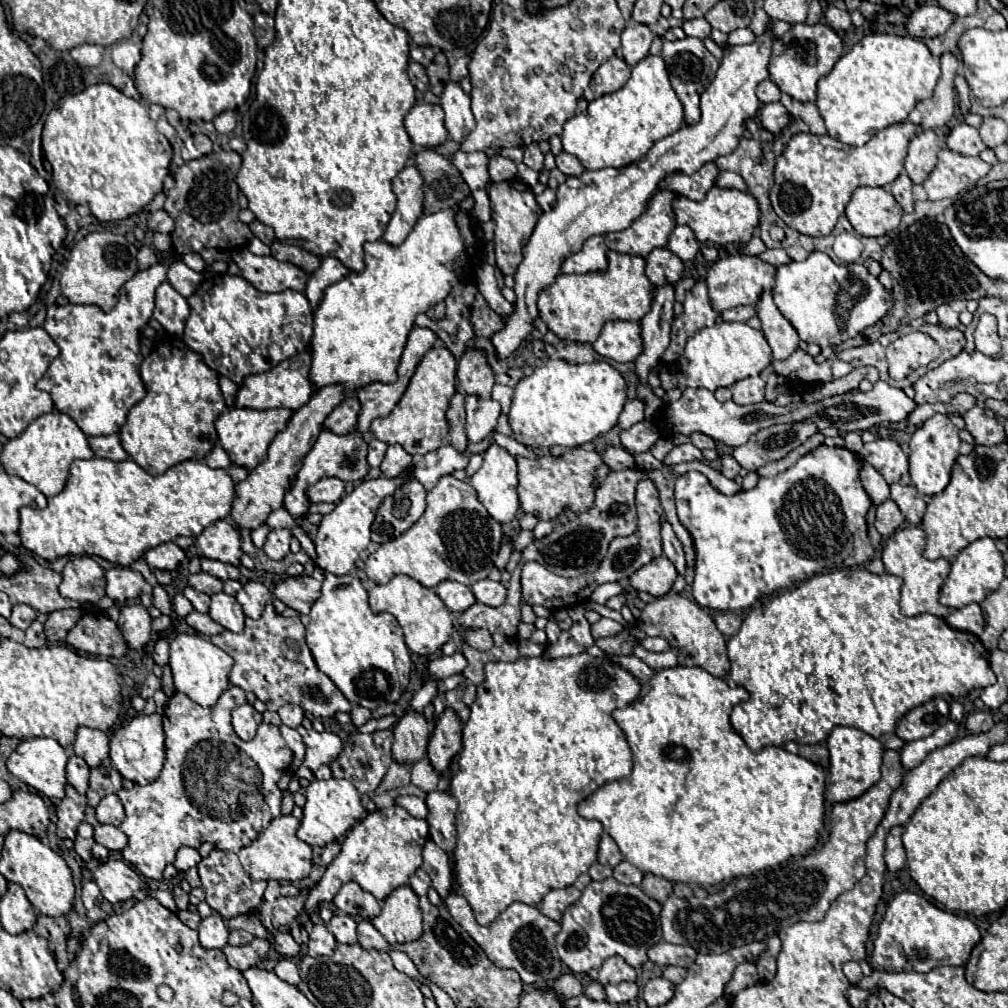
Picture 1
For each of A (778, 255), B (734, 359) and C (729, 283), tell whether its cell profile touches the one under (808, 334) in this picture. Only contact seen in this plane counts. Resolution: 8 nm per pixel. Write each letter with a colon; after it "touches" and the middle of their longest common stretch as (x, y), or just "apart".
A: touches (783, 264)
B: apart
C: touches (773, 279)

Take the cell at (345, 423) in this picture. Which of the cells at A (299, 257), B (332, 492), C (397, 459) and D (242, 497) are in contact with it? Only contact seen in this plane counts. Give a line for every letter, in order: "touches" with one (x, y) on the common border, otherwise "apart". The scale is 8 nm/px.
A: apart
B: apart
C: apart
D: touches (332, 411)

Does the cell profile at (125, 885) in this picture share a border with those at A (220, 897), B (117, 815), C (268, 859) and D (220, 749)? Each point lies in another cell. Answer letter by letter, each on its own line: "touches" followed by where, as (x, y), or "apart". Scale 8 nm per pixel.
A: apart
B: apart
C: apart
D: touches (133, 868)

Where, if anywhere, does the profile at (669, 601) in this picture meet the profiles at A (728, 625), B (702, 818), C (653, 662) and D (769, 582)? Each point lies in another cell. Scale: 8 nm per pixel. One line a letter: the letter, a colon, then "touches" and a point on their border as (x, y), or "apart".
A: touches (718, 628)
B: touches (704, 669)
C: touches (678, 654)
D: touches (698, 603)

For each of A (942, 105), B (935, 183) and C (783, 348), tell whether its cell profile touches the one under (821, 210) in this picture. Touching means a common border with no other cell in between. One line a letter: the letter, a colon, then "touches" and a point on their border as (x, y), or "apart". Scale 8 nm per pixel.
A: touches (913, 124)
B: apart
C: apart

